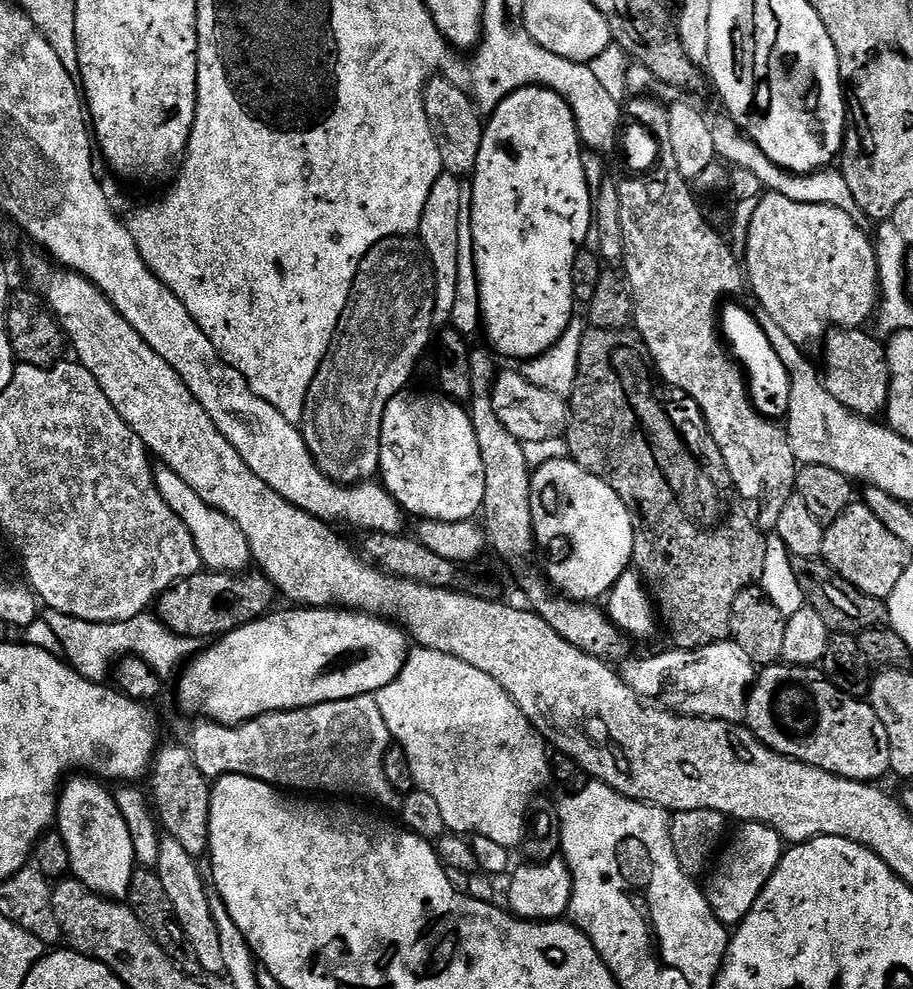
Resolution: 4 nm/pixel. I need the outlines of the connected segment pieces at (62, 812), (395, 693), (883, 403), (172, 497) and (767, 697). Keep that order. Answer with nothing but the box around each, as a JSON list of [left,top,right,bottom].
[[58,775,138,901],[374,646,552,850],[822,330,890,418],[160,482,253,574],[743,662,892,782]]

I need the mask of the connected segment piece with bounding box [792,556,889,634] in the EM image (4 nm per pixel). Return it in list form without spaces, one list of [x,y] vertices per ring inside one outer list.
[[[793,556],[794,578],[802,586],[807,607],[813,608],[823,619],[830,633],[859,634],[871,628],[883,628],[889,623],[888,605],[870,594],[862,594],[846,578],[842,578],[823,559],[806,559]]]

